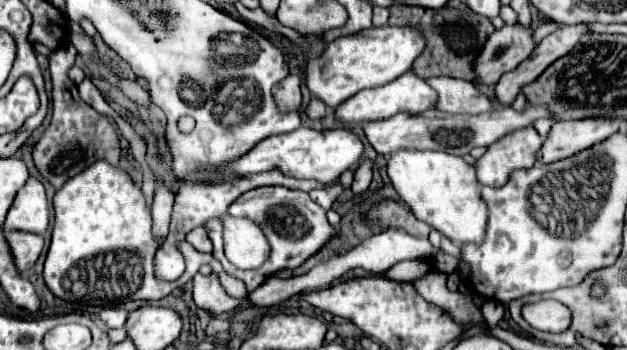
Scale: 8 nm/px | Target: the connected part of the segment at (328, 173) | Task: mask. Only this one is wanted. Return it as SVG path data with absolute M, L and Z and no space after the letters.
M299 127L297 131L285 133L285 135L273 135L269 139L263 139L249 151L249 155L243 155L229 171L233 175L243 175L243 173L259 173L259 171L269 171L269 169L281 169L289 177L297 179L317 179L321 183L335 183L343 171L351 169L355 171L365 155L365 147L361 139L349 131L349 129L329 129L329 131L317 131L311 127Z

